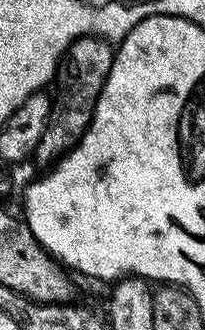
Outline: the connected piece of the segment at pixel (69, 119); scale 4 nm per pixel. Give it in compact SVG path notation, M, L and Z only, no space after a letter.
M79 37L64 51L55 68L55 98L52 99L51 110L47 113L47 126L43 133L38 134L39 142L33 154L34 160L58 162L64 153L69 152L83 138L95 114L97 99L109 79L114 58L112 42L102 37Z

